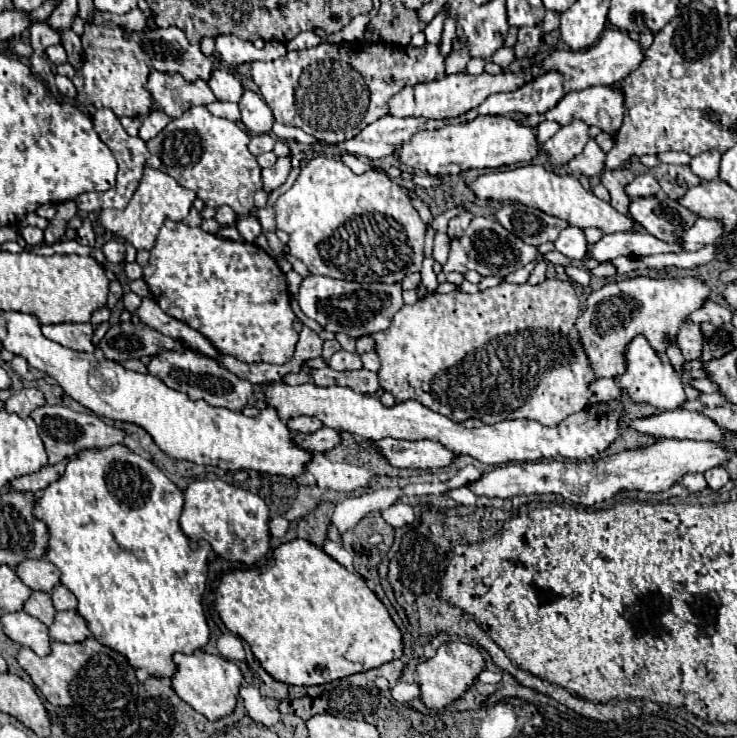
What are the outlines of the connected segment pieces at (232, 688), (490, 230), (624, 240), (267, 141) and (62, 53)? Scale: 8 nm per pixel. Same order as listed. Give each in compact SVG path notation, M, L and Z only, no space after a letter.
M194 652L194 654L174 654L176 672L172 676L174 692L190 704L196 712L204 714L208 720L218 720L228 716L236 706L236 694L242 684L240 668L216 654L208 652Z
M474 218L464 232L462 238L452 240L448 262L444 264L444 274L448 272L460 272L466 274L470 270L476 270L482 276L508 276L514 270L520 270L528 262L536 260L538 248L524 244L518 236L510 234L506 228L502 228L492 218Z
M616 232L602 236L590 246L590 258L608 262L616 256L646 256L662 252L682 252L678 244L668 244L646 232Z
M256 134L250 138L250 144L248 144L248 150L258 156L258 154L264 154L264 152L270 152L274 148L274 138L270 134Z
M56 44L56 46L46 48L46 56L48 56L54 64L62 64L62 62L66 62L66 50L64 50L62 44Z

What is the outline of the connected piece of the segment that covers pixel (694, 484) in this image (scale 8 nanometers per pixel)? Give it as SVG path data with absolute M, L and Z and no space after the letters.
M688 474L682 478L682 484L690 490L690 492L700 492L706 488L706 480L702 474Z

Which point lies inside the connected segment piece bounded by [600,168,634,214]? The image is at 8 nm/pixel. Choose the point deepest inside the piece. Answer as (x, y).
(615, 181)

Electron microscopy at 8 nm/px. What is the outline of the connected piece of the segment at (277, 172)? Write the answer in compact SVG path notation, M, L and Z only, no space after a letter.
M280 156L274 164L274 168L268 168L268 170L262 170L262 182L264 182L264 190L266 192L272 192L274 188L278 188L280 184L286 182L288 178L288 170L292 170L292 164L290 164L290 156Z

